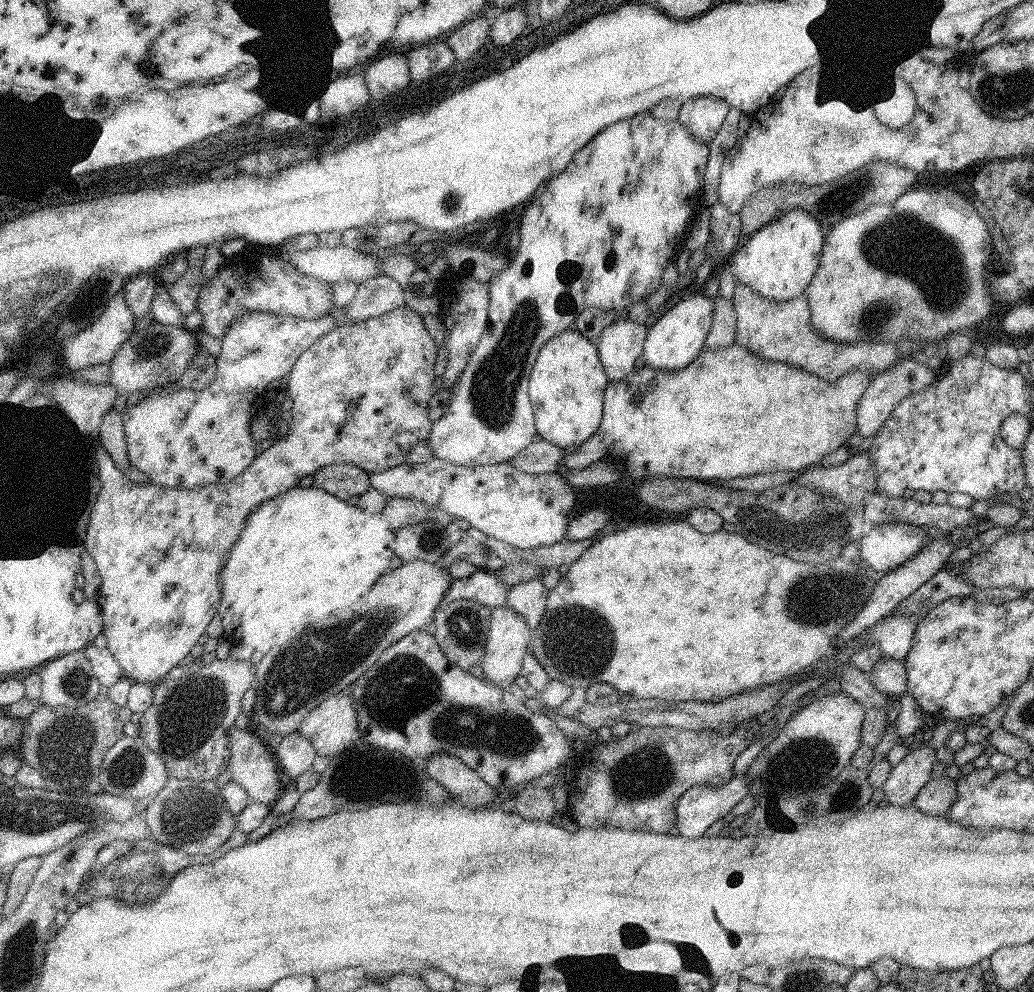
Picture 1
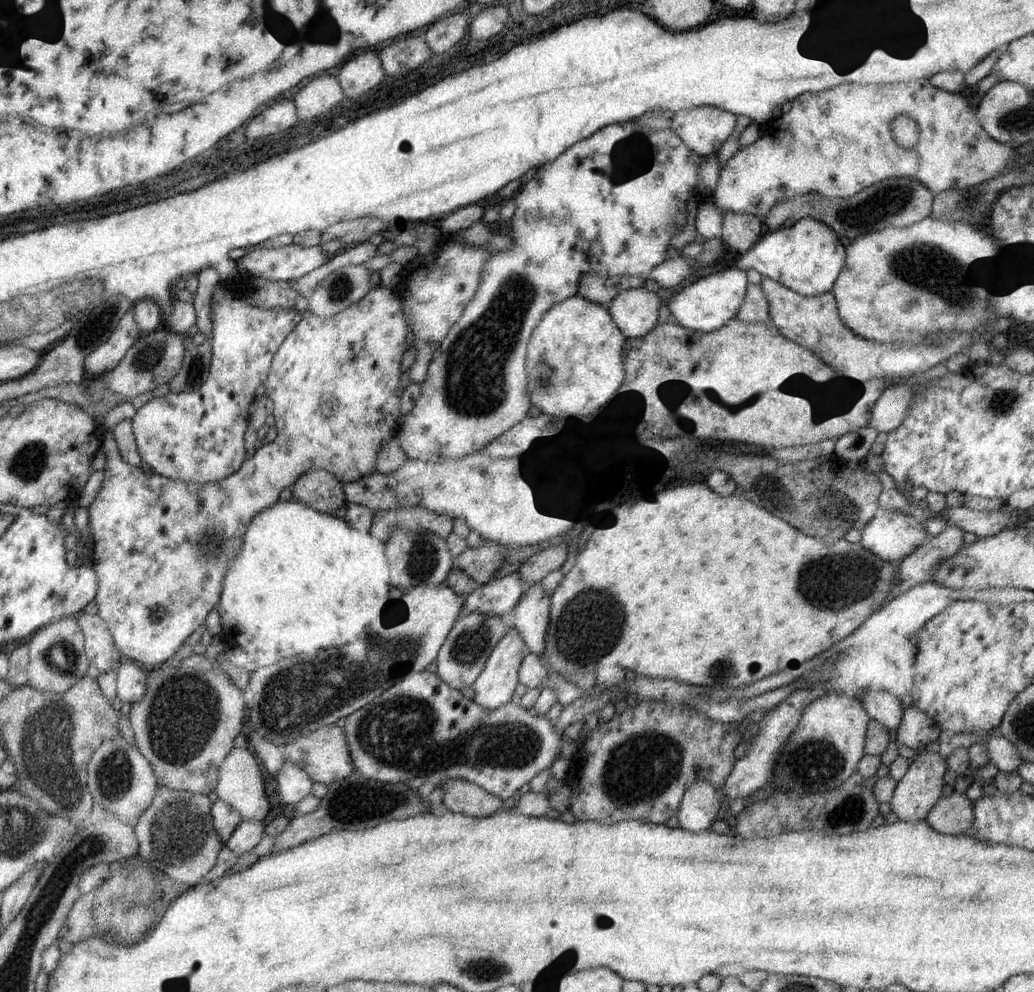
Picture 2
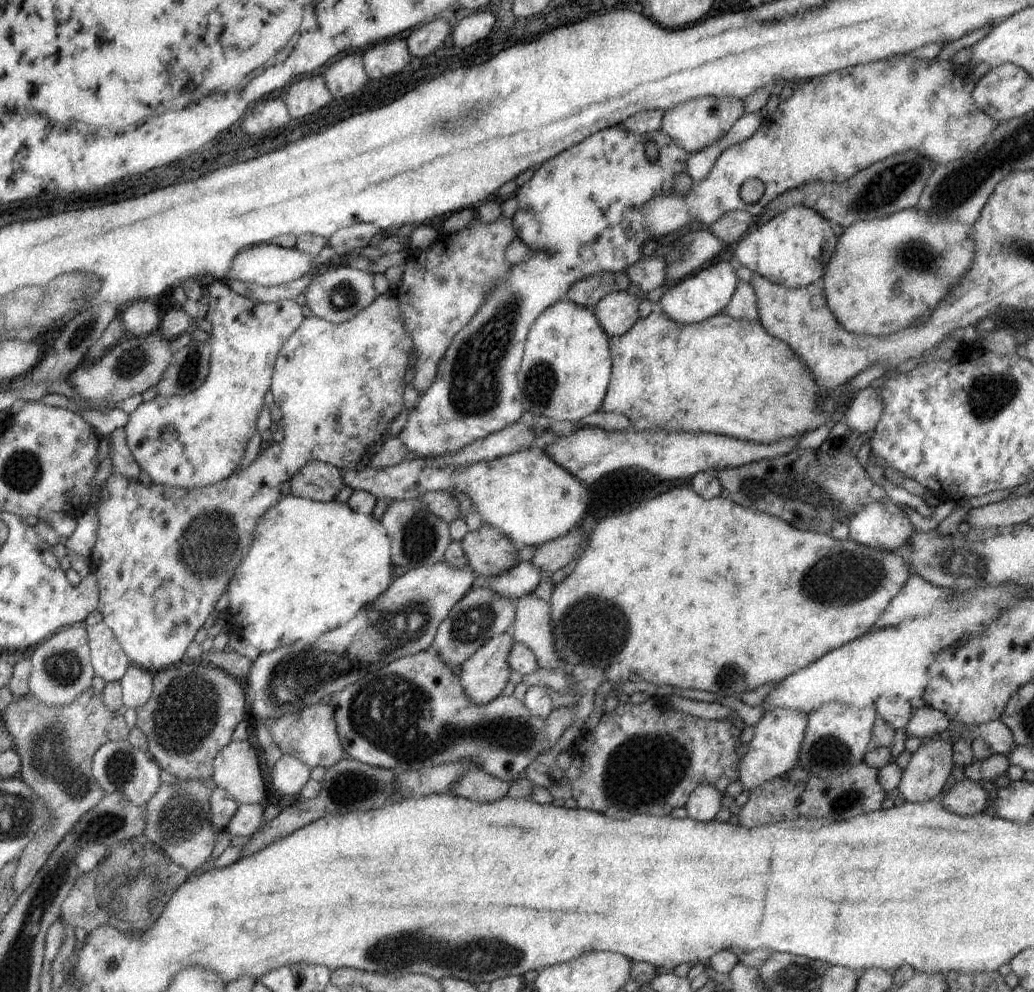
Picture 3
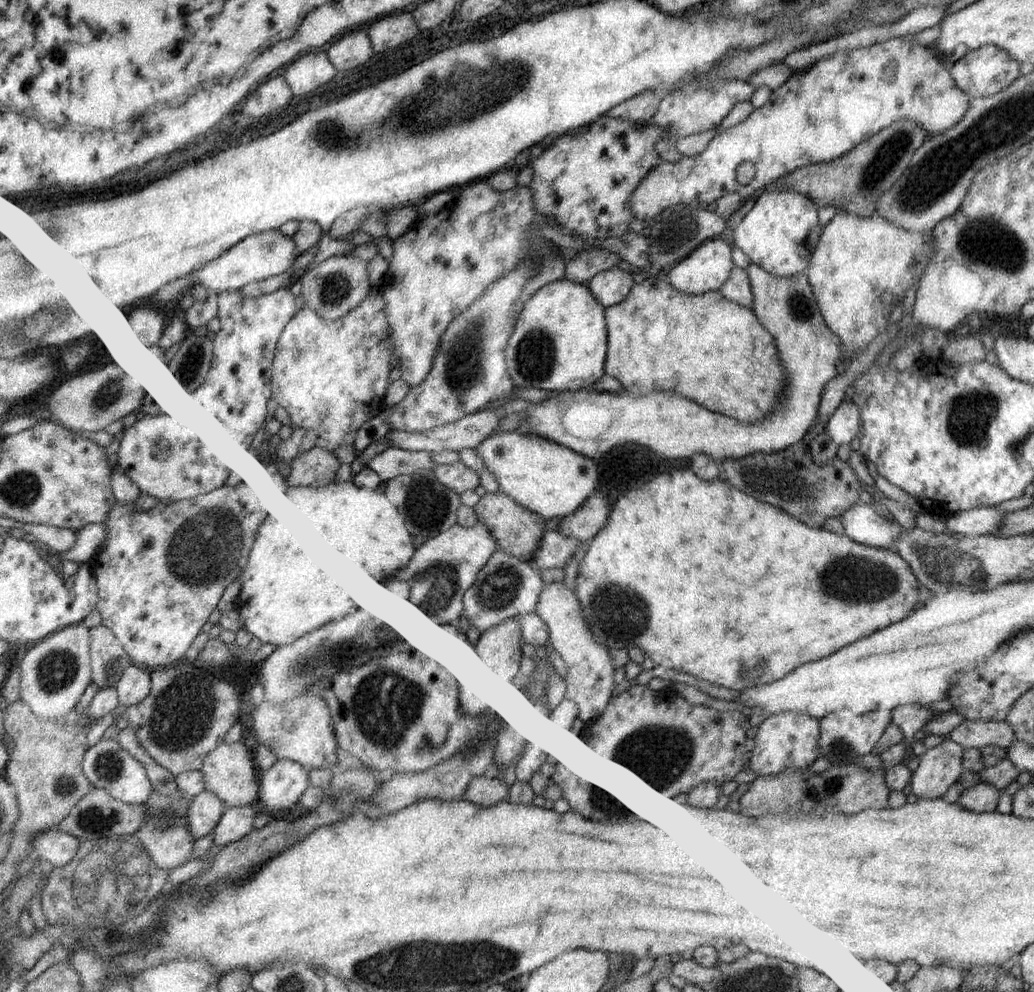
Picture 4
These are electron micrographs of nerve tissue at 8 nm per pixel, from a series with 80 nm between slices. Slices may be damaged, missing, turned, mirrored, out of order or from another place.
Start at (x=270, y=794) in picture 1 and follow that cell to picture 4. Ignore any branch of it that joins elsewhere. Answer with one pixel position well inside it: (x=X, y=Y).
(x=231, y=770)

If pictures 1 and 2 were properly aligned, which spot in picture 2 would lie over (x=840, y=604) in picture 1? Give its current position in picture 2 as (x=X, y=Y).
(x=844, y=594)

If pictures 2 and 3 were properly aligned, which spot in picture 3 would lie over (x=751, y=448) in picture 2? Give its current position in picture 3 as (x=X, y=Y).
(x=735, y=449)

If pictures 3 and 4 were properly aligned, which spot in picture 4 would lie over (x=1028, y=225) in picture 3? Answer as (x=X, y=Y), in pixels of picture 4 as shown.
(x=1008, y=217)

